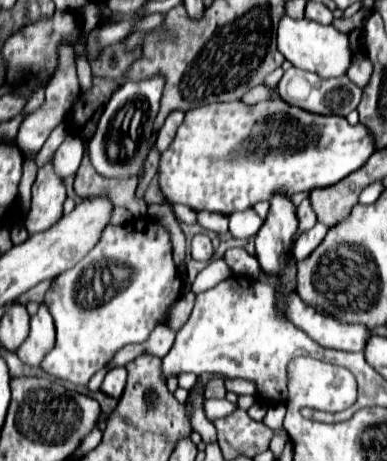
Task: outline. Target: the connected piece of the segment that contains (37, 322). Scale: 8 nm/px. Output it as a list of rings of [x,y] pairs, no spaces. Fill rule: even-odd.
[[[41,305],[37,315],[31,319],[31,333],[25,343],[17,349],[19,359],[29,367],[39,367],[41,359],[53,349],[55,325],[47,307]]]

